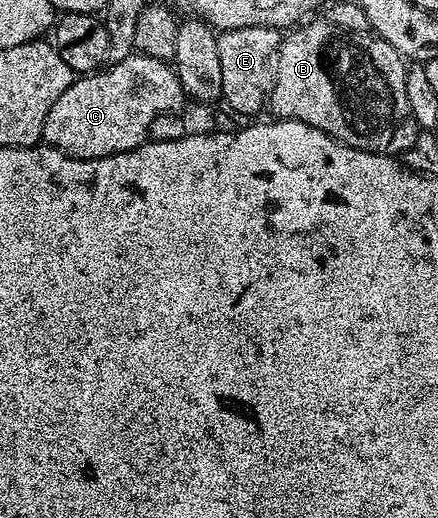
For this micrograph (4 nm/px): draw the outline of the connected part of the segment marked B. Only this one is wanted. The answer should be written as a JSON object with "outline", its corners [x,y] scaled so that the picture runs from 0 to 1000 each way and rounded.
{"outline":[[[751,37],[717,39],[701,39],[687,52],[646,69],[644,93],[630,112],[630,147],[612,197],[614,216],[626,216],[623,224],[635,230],[703,237],[703,245],[721,245],[808,288],[881,295],[918,232],[936,226],[932,174],[922,170],[929,120],[884,79],[861,69],[836,64],[788,66]]]}

